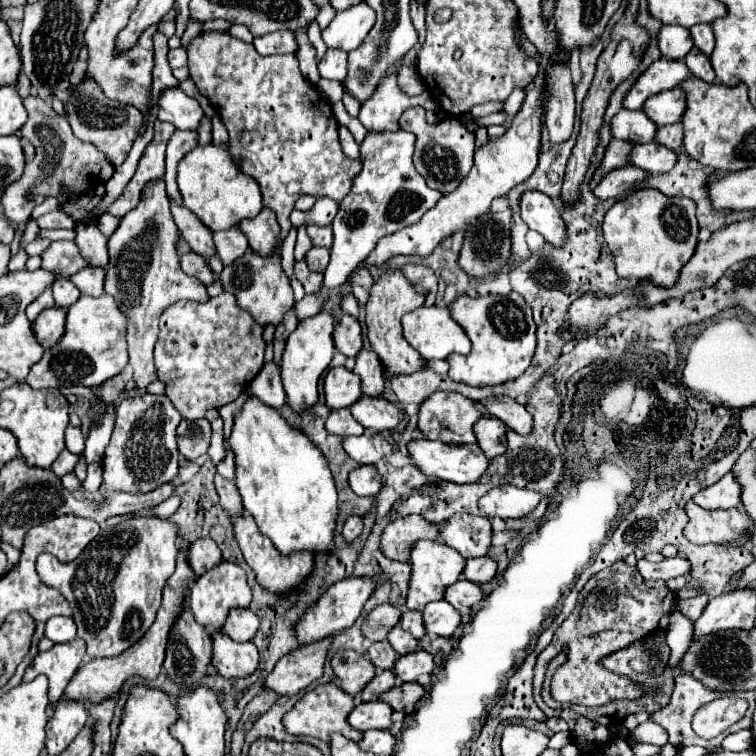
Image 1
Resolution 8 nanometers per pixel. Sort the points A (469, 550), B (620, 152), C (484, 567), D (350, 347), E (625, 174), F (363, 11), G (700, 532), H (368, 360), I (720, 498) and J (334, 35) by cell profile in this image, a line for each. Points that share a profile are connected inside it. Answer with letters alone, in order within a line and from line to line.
A
B
C
D
E
F J
G
H
I

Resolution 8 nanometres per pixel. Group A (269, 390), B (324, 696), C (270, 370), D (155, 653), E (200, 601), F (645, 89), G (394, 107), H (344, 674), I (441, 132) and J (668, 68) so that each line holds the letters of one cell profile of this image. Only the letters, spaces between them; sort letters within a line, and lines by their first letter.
A C
B
D
E
F J
G
H
I

